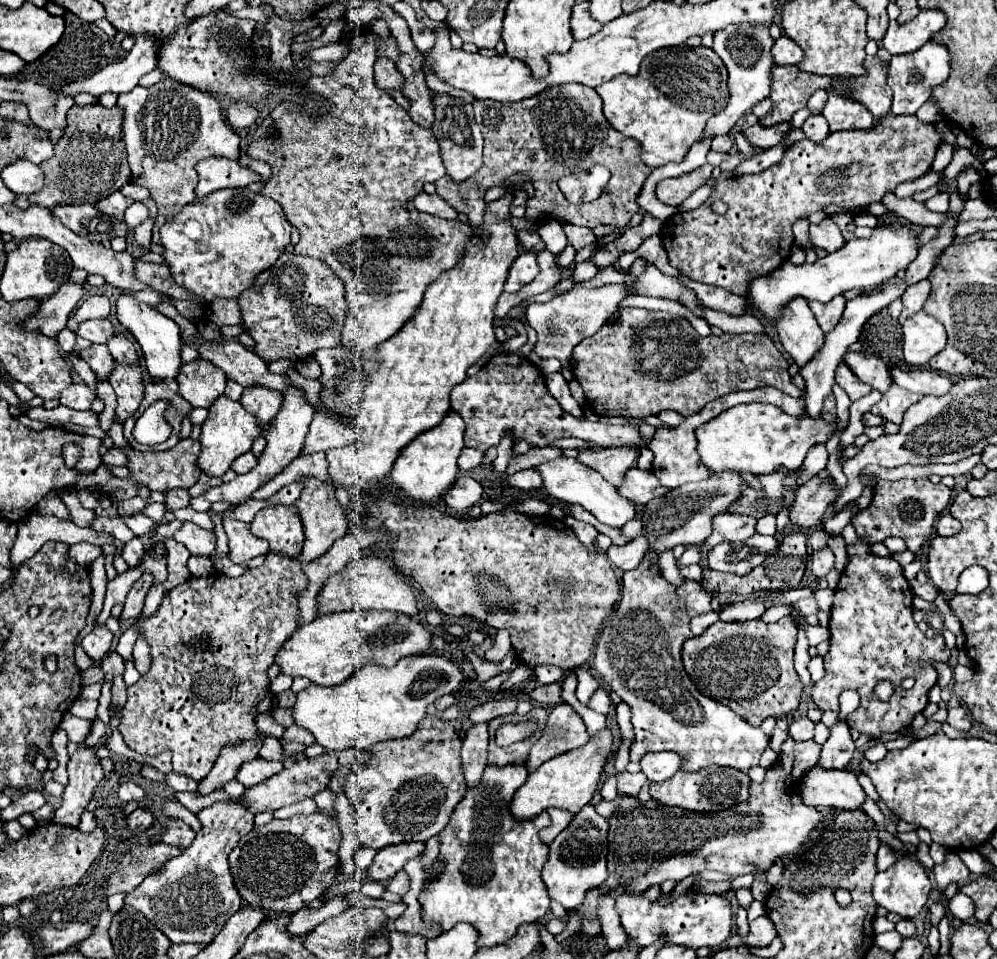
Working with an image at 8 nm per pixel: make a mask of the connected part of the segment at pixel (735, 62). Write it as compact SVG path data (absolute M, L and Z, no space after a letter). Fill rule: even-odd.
M728 25L728 27L714 33L712 49L722 57L722 61L728 69L730 101L722 113L718 113L716 117L710 117L700 141L706 137L714 139L718 135L728 135L730 129L736 125L736 121L748 109L752 109L758 101L768 97L768 93L770 93L770 69L774 65L772 57L770 57L772 43L774 43L774 39L770 37L766 25Z

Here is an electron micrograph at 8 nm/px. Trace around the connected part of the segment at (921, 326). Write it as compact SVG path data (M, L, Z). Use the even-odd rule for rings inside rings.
M918 311L904 323L904 359L910 365L926 365L934 355L938 355L946 345L944 325Z

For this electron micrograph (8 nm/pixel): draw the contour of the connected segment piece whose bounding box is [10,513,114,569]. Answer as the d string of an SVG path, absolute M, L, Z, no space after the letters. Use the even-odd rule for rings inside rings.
M30 513L22 521L18 521L18 535L14 539L14 545L10 549L10 565L12 569L18 569L22 563L26 563L34 553L46 543L46 541L62 541L62 543L96 543L96 545L108 545L114 537L108 533L98 533L94 529L78 527L70 521L60 521L56 517L44 517L40 513Z

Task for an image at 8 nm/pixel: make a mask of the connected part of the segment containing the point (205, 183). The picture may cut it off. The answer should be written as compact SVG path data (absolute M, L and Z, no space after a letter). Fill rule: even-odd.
M226 157L202 159L196 165L196 171L200 179L196 187L196 197L206 197L226 187L248 187L250 183L256 183L262 179L252 169L242 167L238 161L226 159Z

